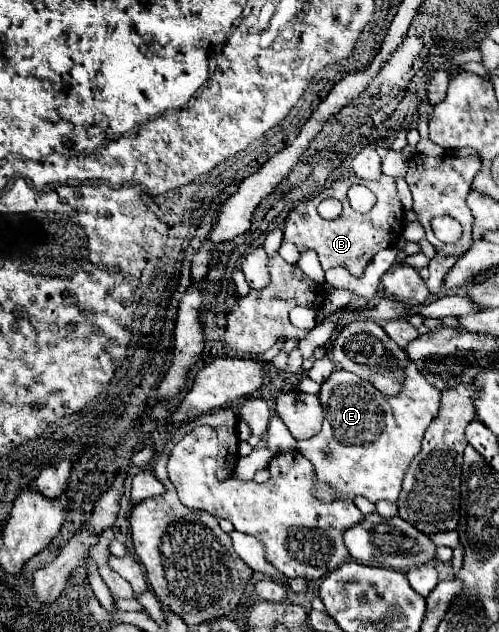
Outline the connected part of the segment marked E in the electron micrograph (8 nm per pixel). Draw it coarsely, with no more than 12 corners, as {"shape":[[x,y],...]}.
{"shape":[[410,363],[386,397],[336,369],[310,439],[314,497],[396,501],[438,413]]}

